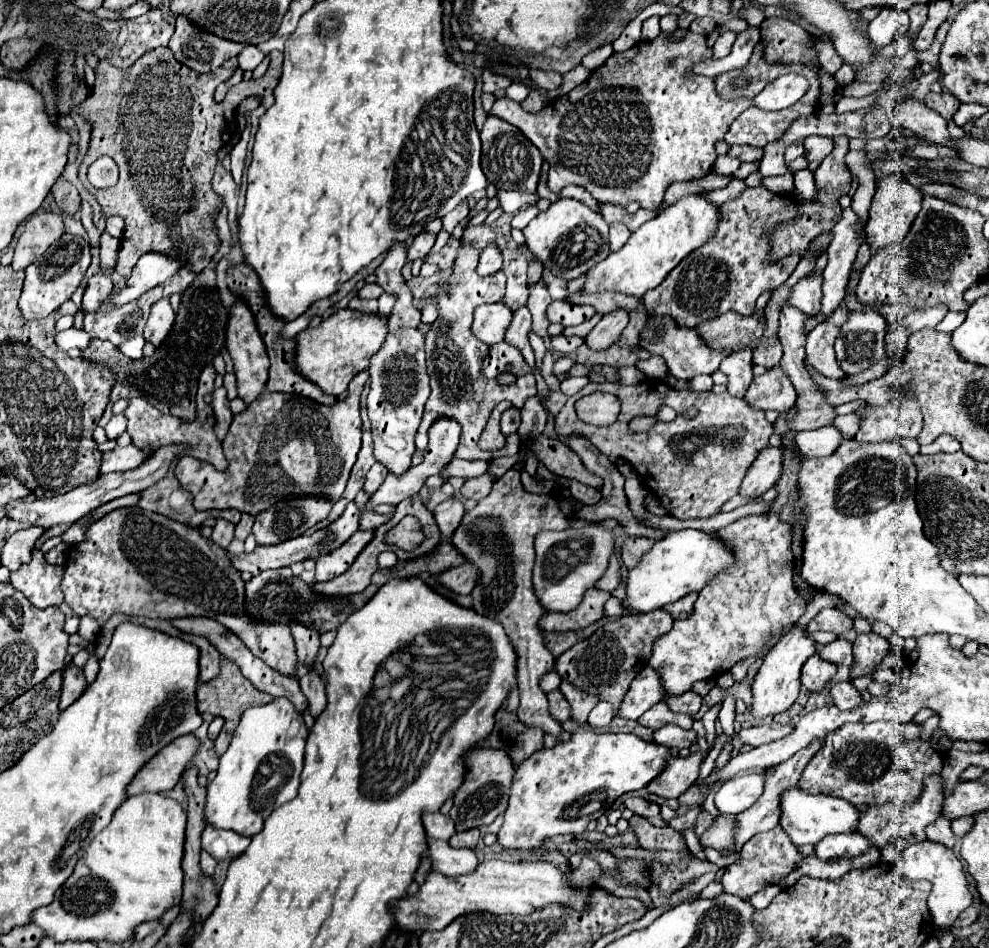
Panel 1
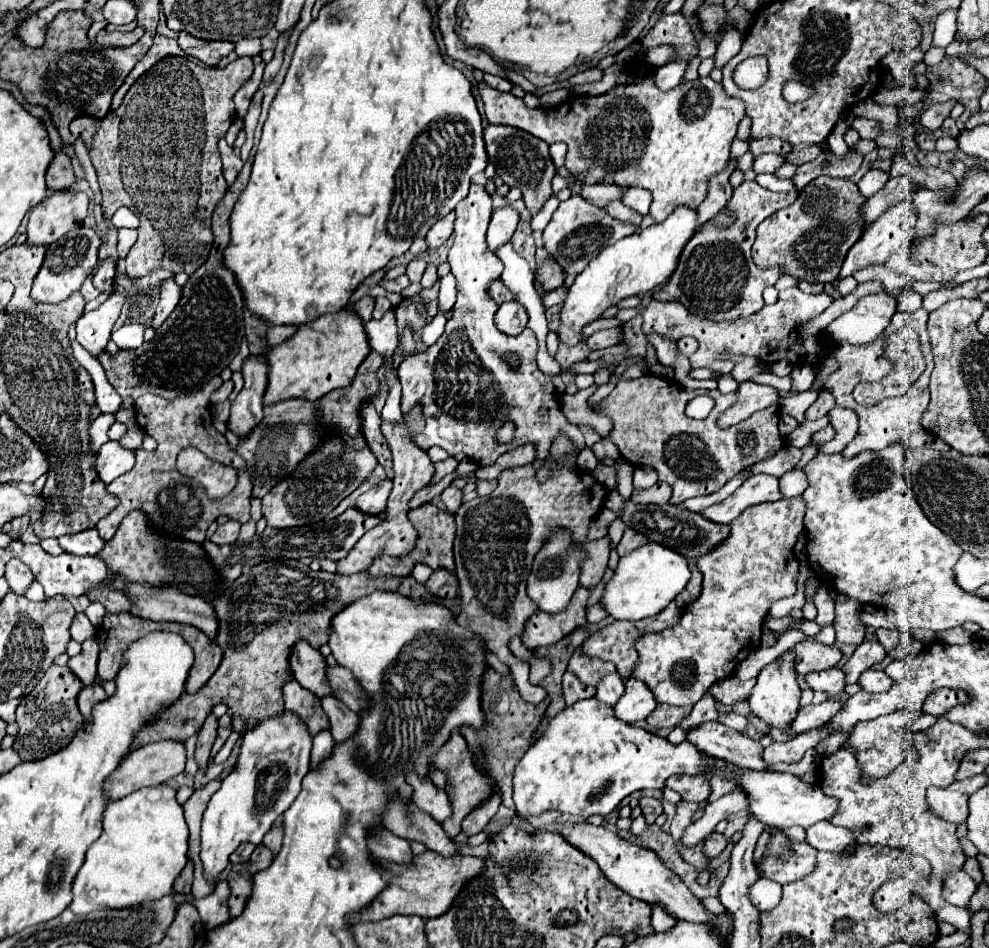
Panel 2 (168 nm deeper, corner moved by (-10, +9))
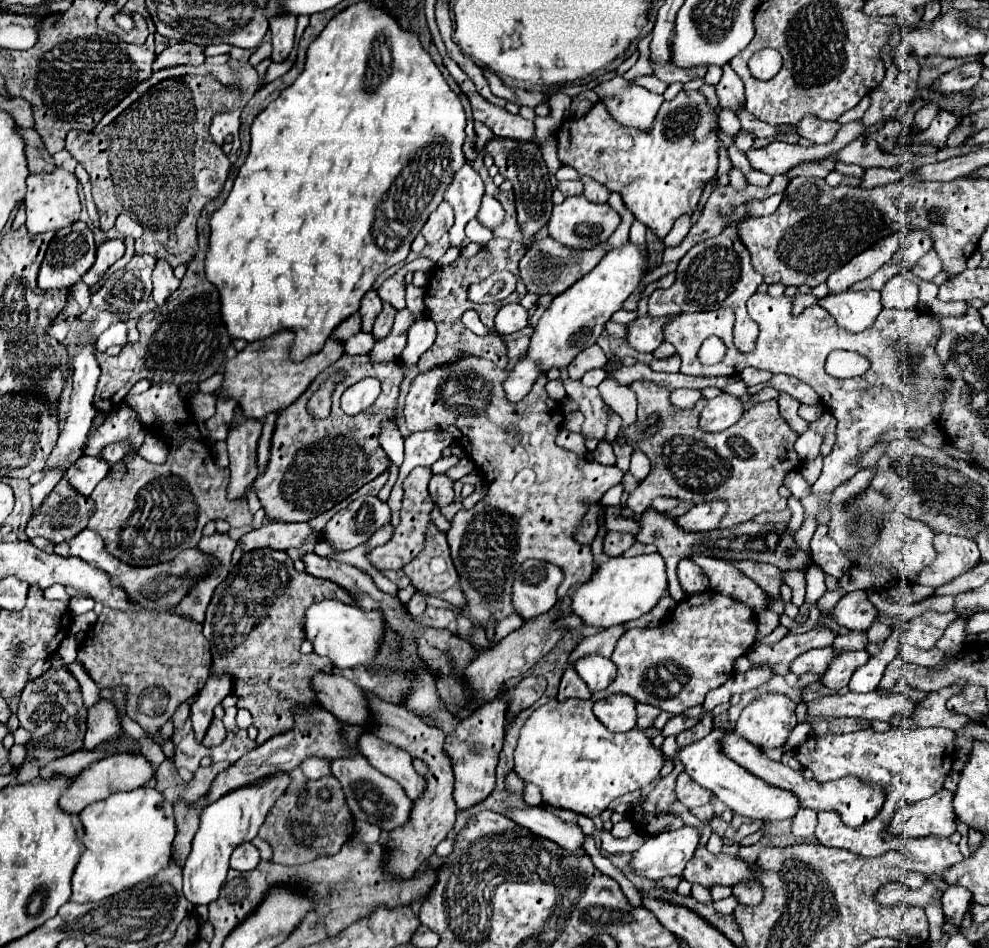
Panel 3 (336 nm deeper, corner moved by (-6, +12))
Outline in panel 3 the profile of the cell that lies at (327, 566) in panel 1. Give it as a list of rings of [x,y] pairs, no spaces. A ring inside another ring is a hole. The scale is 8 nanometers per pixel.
[[[417,466],[411,470],[411,474],[403,480],[403,486],[405,486],[405,498],[403,498],[403,508],[401,508],[401,522],[395,526],[393,530],[393,536],[387,544],[383,546],[377,546],[373,548],[369,554],[367,554],[367,560],[371,562],[373,568],[377,570],[399,570],[403,568],[407,562],[411,562],[411,558],[415,558],[421,550],[423,550],[423,542],[425,542],[425,530],[427,530],[427,522],[429,522],[429,512],[433,508],[433,502],[431,502],[431,496],[429,496],[429,490],[427,490],[427,484],[431,480],[433,472],[431,468],[425,468],[425,466]]]

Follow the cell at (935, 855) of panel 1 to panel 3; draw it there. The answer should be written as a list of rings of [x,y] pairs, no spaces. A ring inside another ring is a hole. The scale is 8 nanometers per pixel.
[[[947,886],[945,894],[943,894],[945,920],[949,918],[951,922],[955,922],[959,926],[963,914],[969,908],[969,900],[971,900],[971,892],[963,890],[963,886]]]

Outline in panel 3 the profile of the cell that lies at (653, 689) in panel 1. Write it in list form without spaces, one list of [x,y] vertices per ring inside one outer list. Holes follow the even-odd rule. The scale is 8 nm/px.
[[[611,694],[593,706],[593,714],[611,730],[627,732],[637,722],[637,704],[627,694]]]

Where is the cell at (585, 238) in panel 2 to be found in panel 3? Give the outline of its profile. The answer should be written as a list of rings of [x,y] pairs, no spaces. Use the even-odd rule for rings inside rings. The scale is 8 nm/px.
[[[571,196],[571,198],[565,198],[559,206],[553,206],[551,218],[547,222],[547,230],[549,230],[549,236],[563,246],[591,248],[591,246],[605,244],[619,224],[621,224],[621,218],[617,212],[611,210],[609,204],[593,204],[583,196]]]

